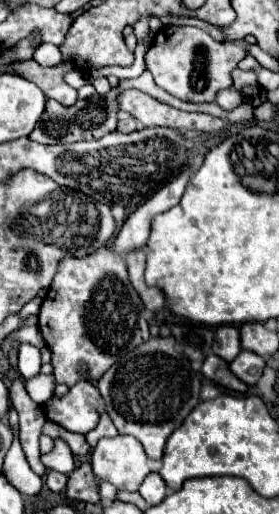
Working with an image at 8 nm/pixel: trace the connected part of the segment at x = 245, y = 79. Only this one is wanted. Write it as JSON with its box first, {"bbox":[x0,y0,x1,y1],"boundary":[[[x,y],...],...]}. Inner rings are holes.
{"bbox":[233,71,257,89],"boundary":[[[233,71],[233,83],[237,89],[245,85],[257,85],[257,75],[253,71]]]}

